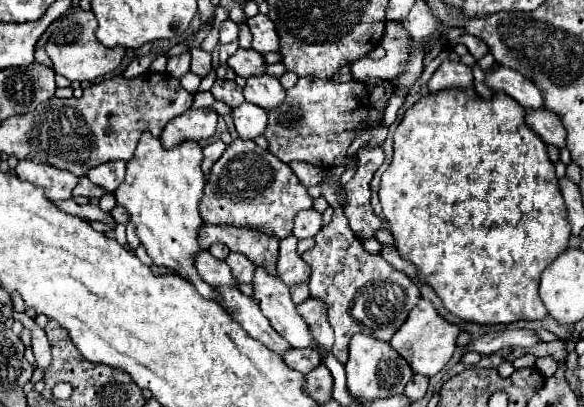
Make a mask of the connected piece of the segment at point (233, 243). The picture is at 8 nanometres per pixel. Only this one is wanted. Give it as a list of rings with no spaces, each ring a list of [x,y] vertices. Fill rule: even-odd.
[[[202,224],[198,230],[200,248],[208,248],[214,242],[226,244],[232,252],[246,254],[254,264],[266,266],[270,274],[276,274],[278,260],[278,244],[280,240],[252,228],[236,228],[236,226],[218,226],[218,224]]]

